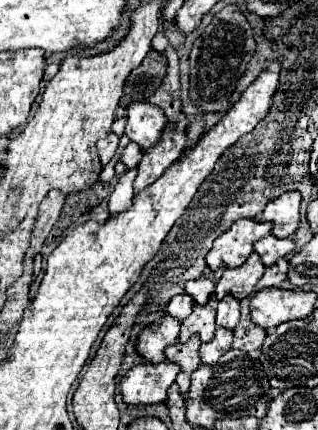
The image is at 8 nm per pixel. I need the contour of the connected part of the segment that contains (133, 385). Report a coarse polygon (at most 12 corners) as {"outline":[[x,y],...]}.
{"outline":[[138,364],[120,392],[126,404],[162,404],[180,368]]}

